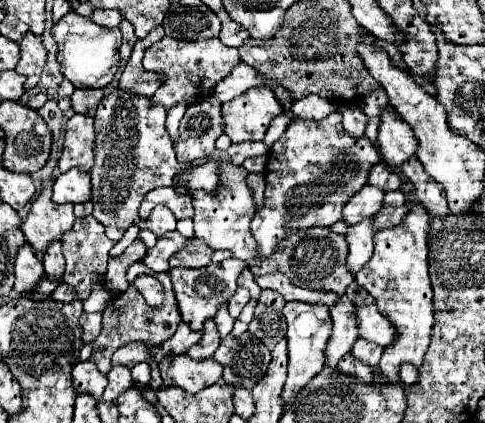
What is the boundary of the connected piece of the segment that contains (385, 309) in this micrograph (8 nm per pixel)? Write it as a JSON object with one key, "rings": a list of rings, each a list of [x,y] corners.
{"rings":[[[414,203],[412,209],[402,219],[402,225],[392,229],[382,229],[374,235],[374,255],[372,261],[356,273],[356,281],[374,299],[378,311],[394,325],[396,337],[382,353],[378,371],[386,383],[400,383],[406,391],[416,385],[406,385],[400,379],[400,367],[404,363],[422,367],[424,353],[430,343],[430,331],[434,325],[434,291],[428,279],[428,231],[432,215],[424,205]]]}

